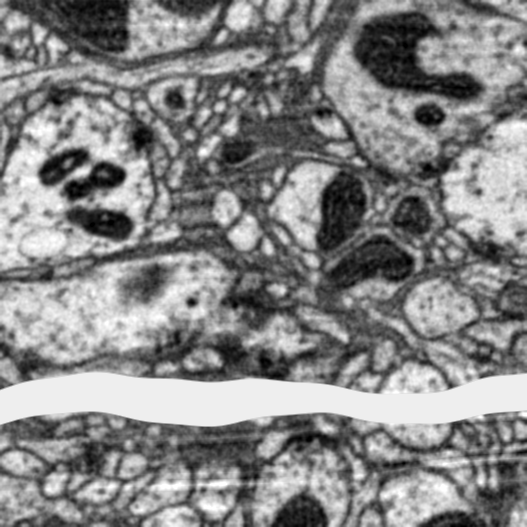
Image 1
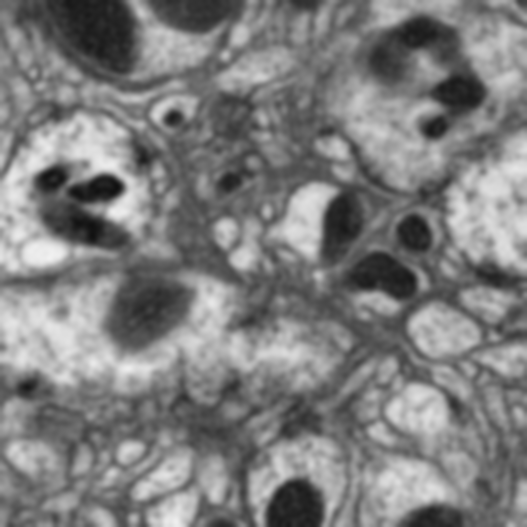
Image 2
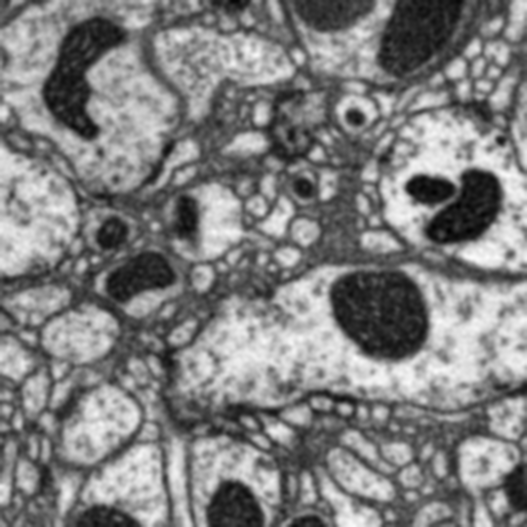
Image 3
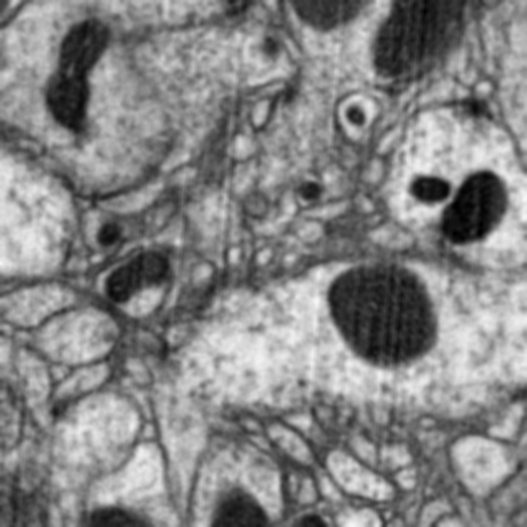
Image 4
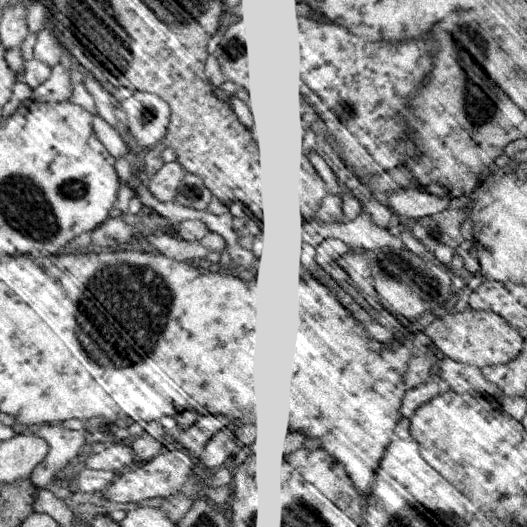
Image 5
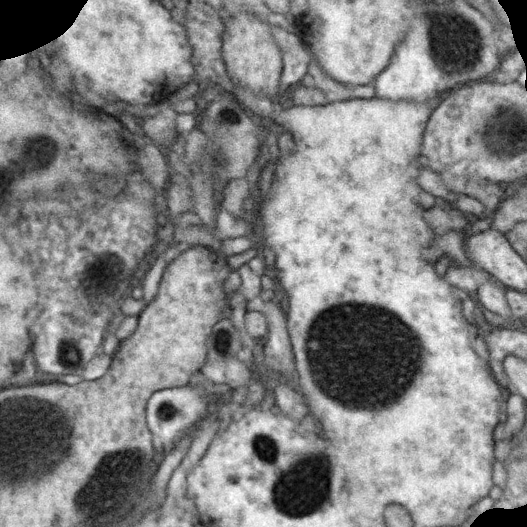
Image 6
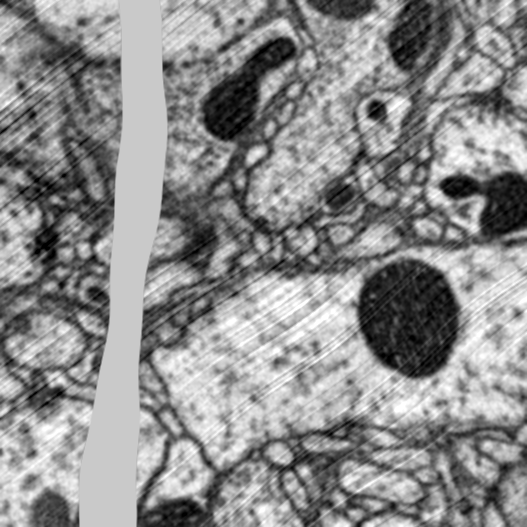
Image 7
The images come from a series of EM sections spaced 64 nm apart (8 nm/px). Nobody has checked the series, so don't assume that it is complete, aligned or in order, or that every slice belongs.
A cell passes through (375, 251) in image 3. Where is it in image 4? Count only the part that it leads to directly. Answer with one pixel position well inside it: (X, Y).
(385, 235)

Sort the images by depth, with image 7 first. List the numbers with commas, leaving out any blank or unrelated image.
7, 6, 5, 4, 3, 2, 1

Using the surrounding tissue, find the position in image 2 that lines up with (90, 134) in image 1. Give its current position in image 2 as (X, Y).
(91, 147)

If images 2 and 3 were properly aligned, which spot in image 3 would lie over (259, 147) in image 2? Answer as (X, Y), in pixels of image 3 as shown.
(267, 147)

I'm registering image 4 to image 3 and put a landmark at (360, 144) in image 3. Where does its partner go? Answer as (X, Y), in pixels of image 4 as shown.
(360, 144)

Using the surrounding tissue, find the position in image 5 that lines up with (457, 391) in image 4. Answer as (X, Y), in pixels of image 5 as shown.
(49, 391)

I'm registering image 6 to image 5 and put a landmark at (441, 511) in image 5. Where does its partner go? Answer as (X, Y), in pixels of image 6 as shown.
(427, 25)

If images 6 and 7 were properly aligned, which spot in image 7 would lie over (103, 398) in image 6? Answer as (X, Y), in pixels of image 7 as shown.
(338, 61)

